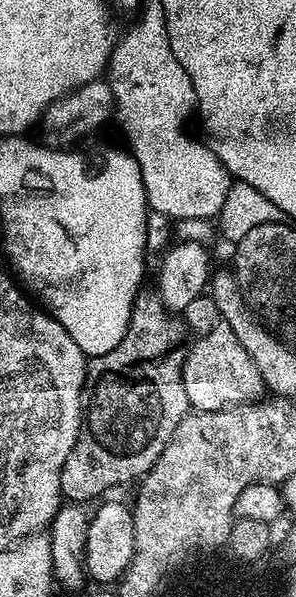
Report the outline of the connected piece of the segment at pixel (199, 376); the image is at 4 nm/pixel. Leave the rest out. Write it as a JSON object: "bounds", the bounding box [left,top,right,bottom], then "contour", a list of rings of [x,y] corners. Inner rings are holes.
{"bounds":[180,321,266,411],"contour":[[[221,321],[195,341],[192,347],[187,347],[184,367],[180,370],[188,405],[193,411],[224,410],[228,406],[240,406],[265,397],[266,387],[254,360],[250,360],[246,348],[238,344],[238,336],[230,332],[226,323]]]}

